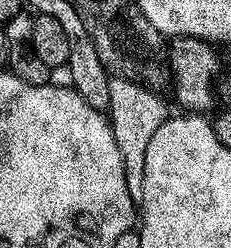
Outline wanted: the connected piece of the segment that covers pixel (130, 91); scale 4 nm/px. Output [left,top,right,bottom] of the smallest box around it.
[107,79,167,201]

